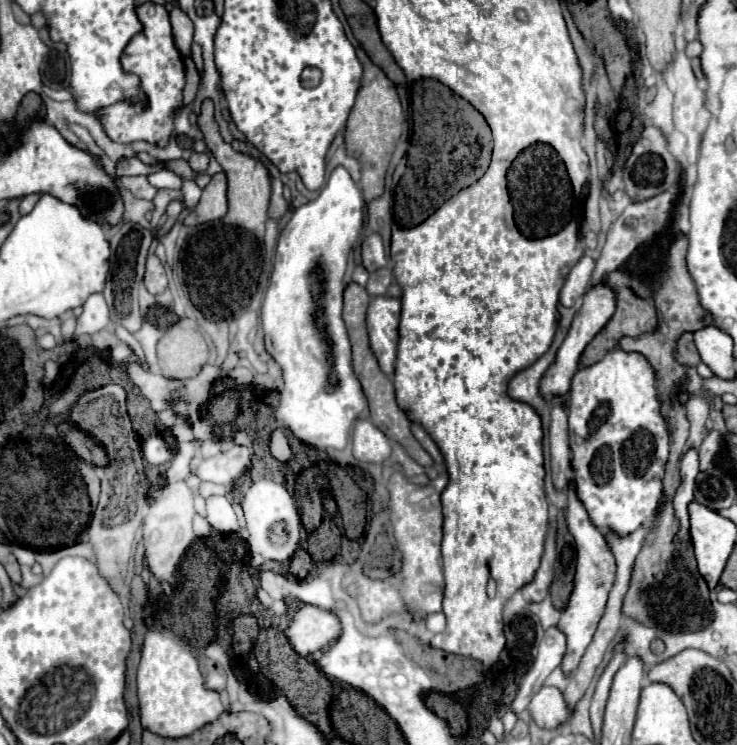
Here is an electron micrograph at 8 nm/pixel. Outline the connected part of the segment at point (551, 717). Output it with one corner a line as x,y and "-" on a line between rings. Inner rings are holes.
543,687
529,703
531,717
543,729
557,729
573,719
575,709
571,709
557,687

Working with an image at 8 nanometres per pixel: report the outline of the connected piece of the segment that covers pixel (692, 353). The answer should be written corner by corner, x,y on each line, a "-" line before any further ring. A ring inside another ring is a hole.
685,333
685,335
679,339
677,359
679,359
683,365
691,365
691,361
699,361
699,355
697,355
697,351
695,351
695,343
693,343
693,335
691,335
691,333

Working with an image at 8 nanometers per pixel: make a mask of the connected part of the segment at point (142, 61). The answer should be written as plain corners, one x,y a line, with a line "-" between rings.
143,3
135,9
135,13
143,23
143,31
135,35
125,47
121,55
121,65
125,73
139,77
145,99
139,101
139,105
119,101
115,105
99,109
95,117
101,121
107,137
111,137
117,143
147,141
157,147
167,147
173,135
173,111
177,107
183,107
183,85
185,85
183,57
173,43
169,13
165,11
163,5

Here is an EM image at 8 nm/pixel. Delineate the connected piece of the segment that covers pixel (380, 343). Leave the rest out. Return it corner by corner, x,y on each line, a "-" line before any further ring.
375,297
367,311
367,331
371,349
379,361
381,371
393,379
395,351
397,351
397,327
399,327
401,301
393,297

